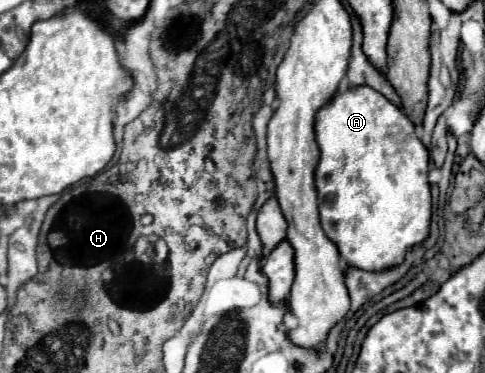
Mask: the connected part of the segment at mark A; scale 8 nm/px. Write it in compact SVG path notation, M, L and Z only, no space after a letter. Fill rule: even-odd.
M351 86L345 92L337 92L325 106L317 110L315 116L315 136L317 144L321 150L321 160L315 170L315 186L319 194L319 212L321 212L321 226L327 234L329 240L333 240L339 248L339 254L347 260L349 266L369 270L369 272L379 272L391 266L397 266L403 262L407 248L421 244L429 236L429 220L431 220L431 192L429 192L429 182L427 182L427 166L429 166L429 154L423 142L415 134L415 126L409 118L405 118L403 110L391 104L383 94L373 90L371 86Z

